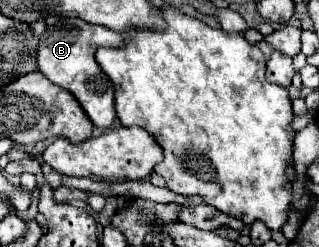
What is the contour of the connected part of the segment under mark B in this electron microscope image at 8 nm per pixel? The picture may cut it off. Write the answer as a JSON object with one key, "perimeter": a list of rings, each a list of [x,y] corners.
{"perimeter":[[[62,18],[60,22],[48,26],[40,36],[38,54],[36,54],[38,70],[50,82],[68,90],[80,102],[92,124],[98,128],[108,128],[114,122],[116,108],[114,108],[114,86],[110,84],[110,78],[102,72],[102,68],[94,60],[94,52],[100,46],[112,48],[120,44],[120,40],[122,34],[96,24],[88,24],[80,18]]]}

